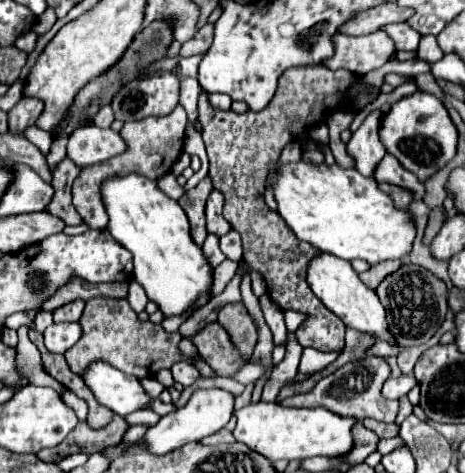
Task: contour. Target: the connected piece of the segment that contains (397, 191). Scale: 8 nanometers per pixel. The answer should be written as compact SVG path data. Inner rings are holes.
M382 183L382 185L378 185L378 187L380 187L386 195L392 197L396 209L408 209L408 205L412 203L412 195L410 195L410 191L406 191L406 189L400 189L400 187L394 187L394 185L388 185L388 183Z

